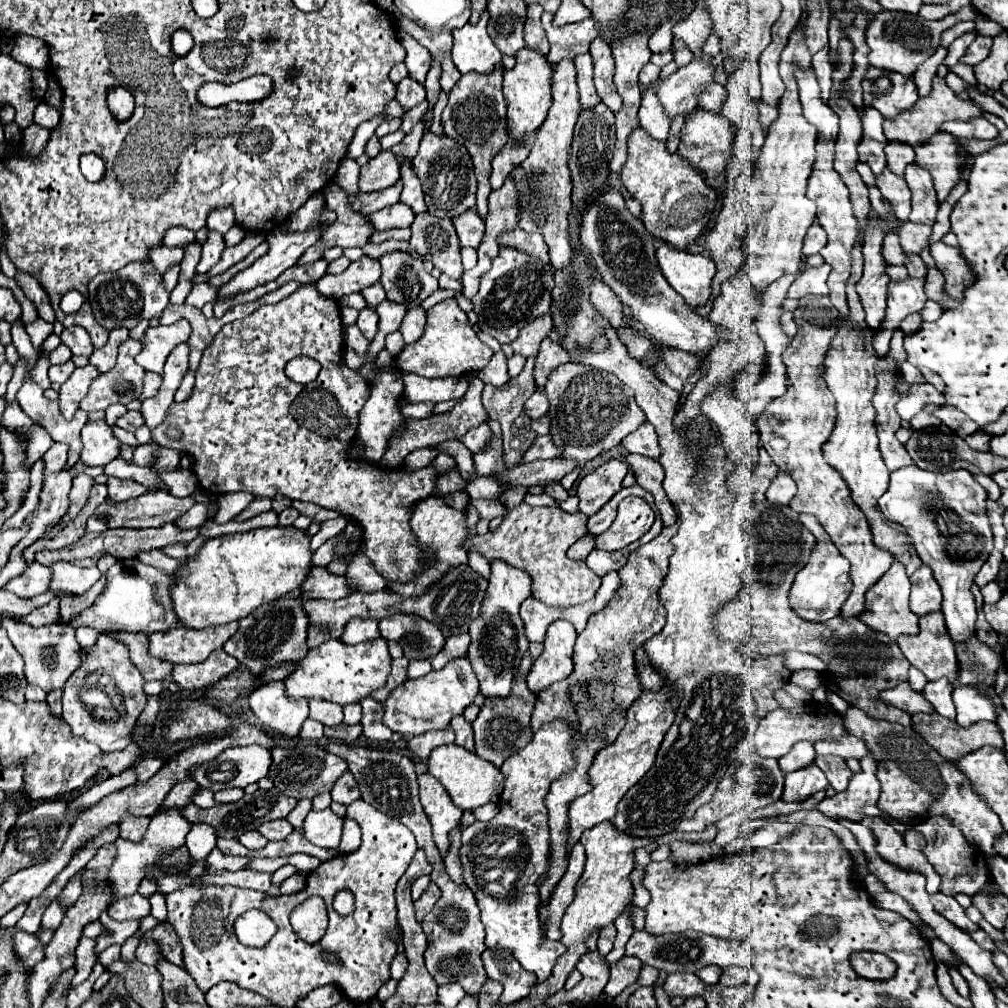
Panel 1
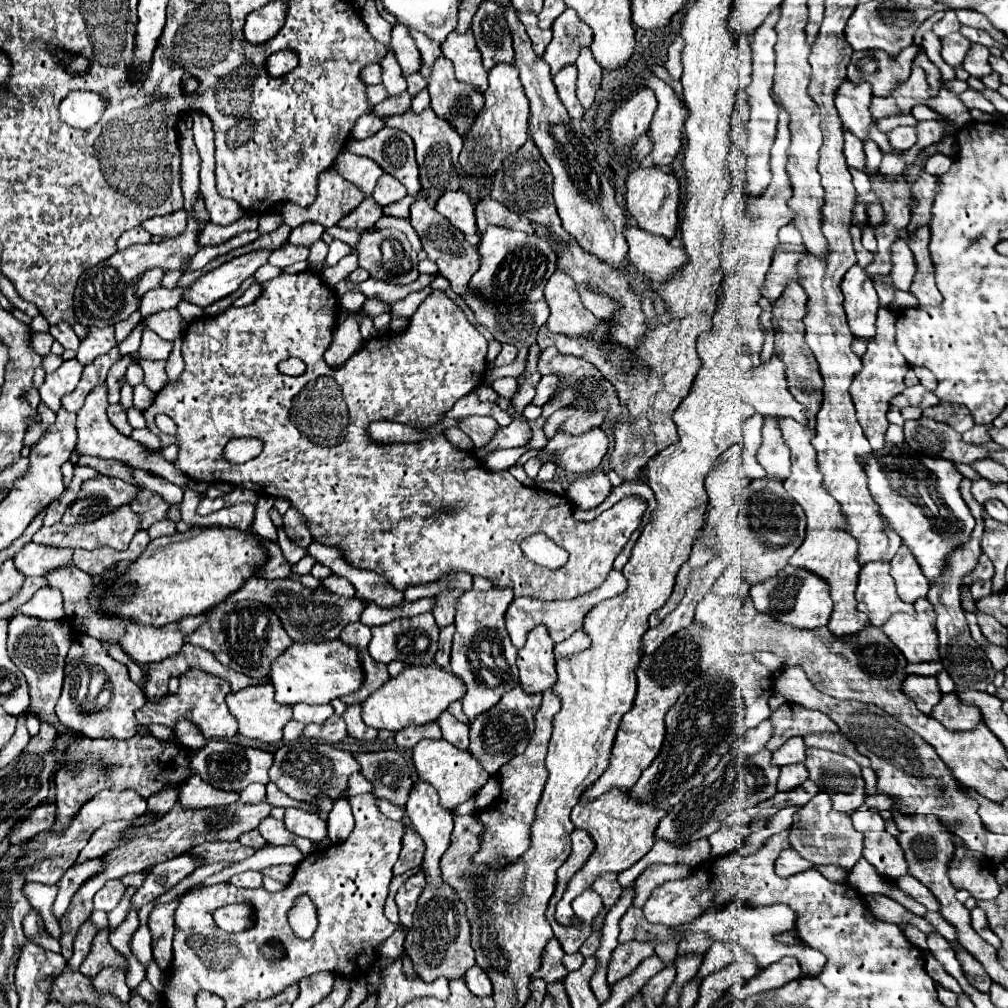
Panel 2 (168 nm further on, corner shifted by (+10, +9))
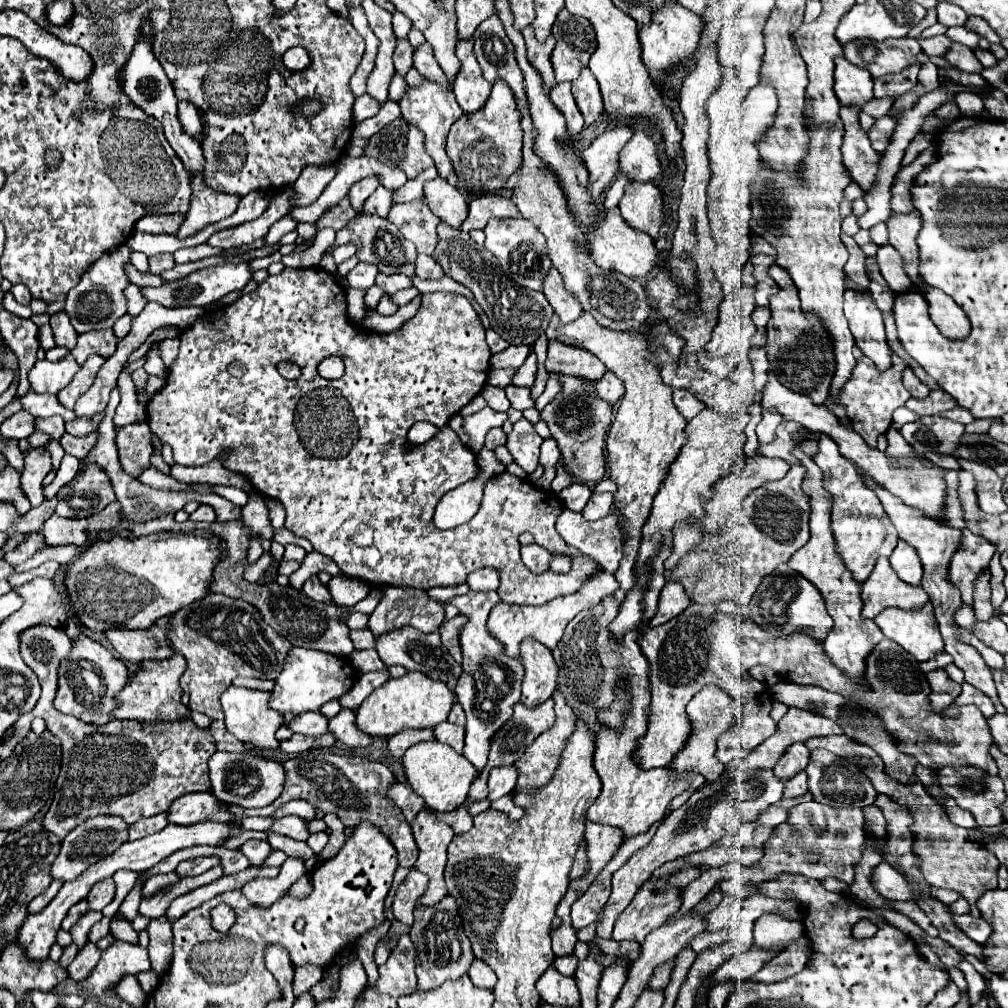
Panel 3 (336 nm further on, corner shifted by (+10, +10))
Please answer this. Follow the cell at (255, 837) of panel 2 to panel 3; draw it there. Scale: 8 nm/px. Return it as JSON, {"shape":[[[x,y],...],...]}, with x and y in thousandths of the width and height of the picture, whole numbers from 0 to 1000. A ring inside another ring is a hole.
{"shape":[[[246,833],[240,839],[242,849],[248,853],[250,859],[262,859],[264,851],[270,847],[270,839],[266,835],[258,835],[258,833]]]}

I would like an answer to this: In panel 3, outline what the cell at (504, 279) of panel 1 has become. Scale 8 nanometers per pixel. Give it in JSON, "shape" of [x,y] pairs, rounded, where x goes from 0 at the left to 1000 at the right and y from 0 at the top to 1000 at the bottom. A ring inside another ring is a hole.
{"shape":[[[514,214],[514,216],[488,216],[484,224],[480,226],[482,230],[482,240],[480,246],[486,248],[494,258],[498,268],[516,284],[526,286],[526,288],[538,288],[538,278],[548,266],[546,258],[542,256],[542,236],[540,232],[532,226],[530,220]]]}

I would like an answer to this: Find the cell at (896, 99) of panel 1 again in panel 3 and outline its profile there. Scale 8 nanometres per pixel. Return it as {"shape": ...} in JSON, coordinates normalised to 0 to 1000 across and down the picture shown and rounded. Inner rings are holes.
{"shape":[[[851,38],[835,44],[835,48],[837,56],[849,62],[849,65],[857,65],[865,77],[893,71],[897,65],[909,63],[909,56],[915,52],[907,38],[881,38],[875,42]]]}

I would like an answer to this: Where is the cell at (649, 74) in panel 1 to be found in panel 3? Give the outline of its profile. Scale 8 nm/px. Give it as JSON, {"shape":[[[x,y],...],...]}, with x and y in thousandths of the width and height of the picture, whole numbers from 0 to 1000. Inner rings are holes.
{"shape":[[[631,131],[615,151],[613,171],[627,181],[649,181],[657,171],[651,149],[651,141],[641,131]]]}

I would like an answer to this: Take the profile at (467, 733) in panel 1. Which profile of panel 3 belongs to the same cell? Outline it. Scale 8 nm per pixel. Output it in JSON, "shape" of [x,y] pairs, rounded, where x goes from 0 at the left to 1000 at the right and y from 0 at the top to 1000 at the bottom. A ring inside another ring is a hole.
{"shape":[[[438,716],[438,718],[435,718],[431,722],[431,730],[433,730],[435,736],[448,740],[454,748],[458,746],[458,740],[460,740],[460,722],[458,720],[452,720],[452,718],[446,718],[446,716]]]}

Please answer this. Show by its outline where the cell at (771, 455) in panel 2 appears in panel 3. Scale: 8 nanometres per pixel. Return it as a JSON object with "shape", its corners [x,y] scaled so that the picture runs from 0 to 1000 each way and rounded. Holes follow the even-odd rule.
{"shape":[[[756,407],[756,417],[754,417],[754,421],[750,423],[750,431],[752,431],[754,440],[762,440],[762,438],[768,437],[770,425],[772,425],[772,421],[774,421],[776,417],[778,417],[778,415],[776,415],[770,407]]]}

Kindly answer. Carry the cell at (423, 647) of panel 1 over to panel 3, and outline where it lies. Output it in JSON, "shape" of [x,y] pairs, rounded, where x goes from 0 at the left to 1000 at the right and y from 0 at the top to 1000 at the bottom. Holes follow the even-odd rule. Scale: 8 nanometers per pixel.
{"shape":[[[403,621],[401,625],[391,625],[389,629],[377,631],[373,637],[375,637],[373,645],[383,661],[395,659],[395,661],[401,661],[403,665],[415,665],[425,673],[437,675],[437,677],[446,677],[458,669],[458,661],[446,653],[444,645],[438,645],[437,629],[421,629],[417,625],[409,625]]]}

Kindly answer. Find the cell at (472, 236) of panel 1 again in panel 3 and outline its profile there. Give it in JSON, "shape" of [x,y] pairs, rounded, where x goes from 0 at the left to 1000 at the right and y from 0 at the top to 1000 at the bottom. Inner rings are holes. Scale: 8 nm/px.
{"shape":[[[431,177],[421,185],[421,198],[425,206],[448,226],[456,226],[456,220],[464,214],[464,200],[452,185],[446,185],[440,177]]]}

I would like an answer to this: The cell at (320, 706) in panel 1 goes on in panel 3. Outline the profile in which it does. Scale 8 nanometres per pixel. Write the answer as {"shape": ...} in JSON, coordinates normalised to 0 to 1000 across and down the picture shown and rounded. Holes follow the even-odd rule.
{"shape":[[[317,706],[298,708],[294,716],[290,716],[288,724],[292,728],[302,728],[302,730],[319,730],[325,724],[325,712],[321,712]]]}

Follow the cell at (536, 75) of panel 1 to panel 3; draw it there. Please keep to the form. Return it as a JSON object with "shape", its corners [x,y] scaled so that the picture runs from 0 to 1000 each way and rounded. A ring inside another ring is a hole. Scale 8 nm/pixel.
{"shape":[[[492,79],[482,105],[472,113],[460,113],[448,123],[444,133],[442,151],[454,175],[454,187],[458,190],[468,190],[470,194],[502,187],[504,177],[518,165],[518,133],[516,111],[508,97],[508,89]]]}

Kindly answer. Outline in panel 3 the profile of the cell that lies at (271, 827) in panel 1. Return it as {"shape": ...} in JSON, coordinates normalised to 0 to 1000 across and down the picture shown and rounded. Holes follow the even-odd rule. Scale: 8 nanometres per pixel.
{"shape":[[[266,827],[266,831],[268,831],[268,839],[270,841],[280,843],[280,845],[284,845],[290,851],[306,853],[306,851],[312,849],[310,843],[308,843],[308,839],[304,835],[296,835],[296,833],[290,833],[290,831],[282,831],[278,827]]]}

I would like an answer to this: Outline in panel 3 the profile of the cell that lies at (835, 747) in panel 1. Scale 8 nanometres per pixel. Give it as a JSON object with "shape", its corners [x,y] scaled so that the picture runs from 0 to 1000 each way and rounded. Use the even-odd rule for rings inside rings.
{"shape":[[[821,730],[821,732],[804,732],[800,736],[800,740],[804,744],[810,742],[817,742],[833,752],[839,752],[841,756],[847,756],[849,760],[857,762],[857,768],[863,772],[863,776],[867,778],[871,788],[877,788],[881,792],[885,792],[887,796],[899,800],[905,810],[907,815],[903,819],[903,825],[907,829],[907,833],[911,837],[907,837],[905,845],[911,851],[911,861],[915,863],[915,867],[919,869],[919,875],[923,879],[929,881],[940,881],[940,883],[948,883],[956,893],[960,893],[962,897],[962,909],[970,911],[972,905],[968,901],[968,893],[980,885],[990,881],[990,873],[988,873],[988,865],[990,865],[990,851],[976,839],[976,831],[972,827],[972,823],[958,823],[952,821],[948,817],[944,817],[937,806],[935,800],[931,800],[929,796],[925,796],[925,792],[921,790],[919,782],[913,778],[913,774],[905,774],[903,778],[893,778],[887,772],[883,772],[877,766],[877,758],[875,752],[857,738],[851,738],[847,734],[843,734],[841,730]]]}

